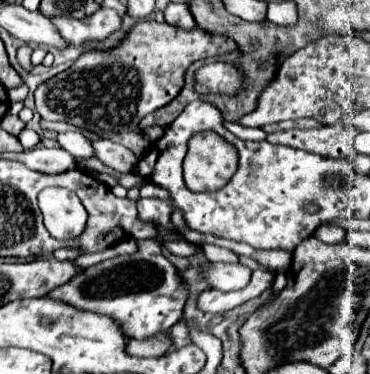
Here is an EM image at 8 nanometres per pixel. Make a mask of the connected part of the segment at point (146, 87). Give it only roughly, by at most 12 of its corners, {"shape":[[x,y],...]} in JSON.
{"shape":[[141,20],[39,84],[41,120],[129,148],[231,38]]}

